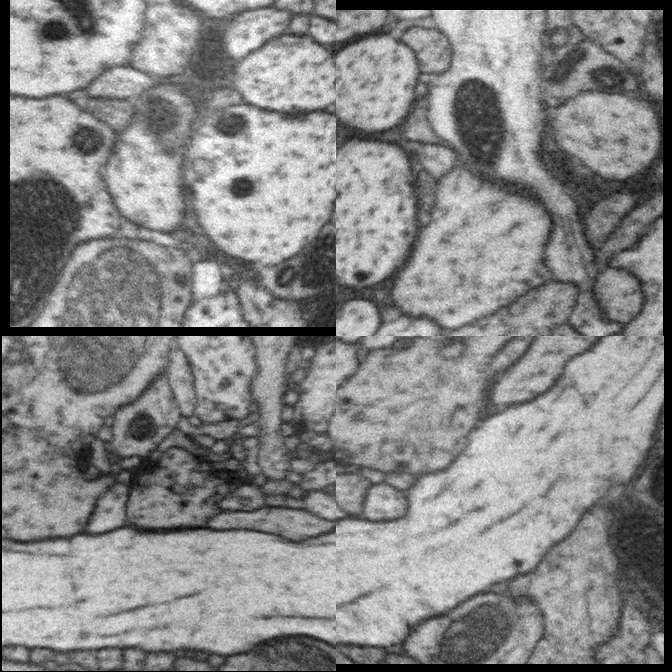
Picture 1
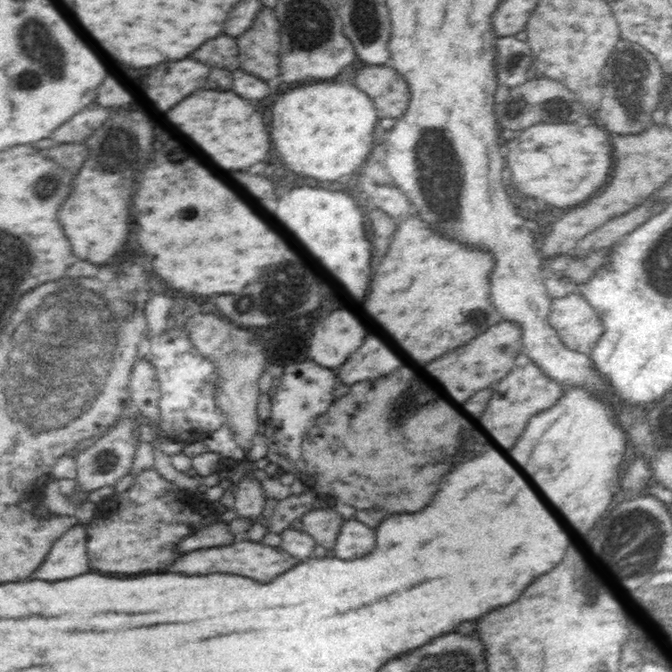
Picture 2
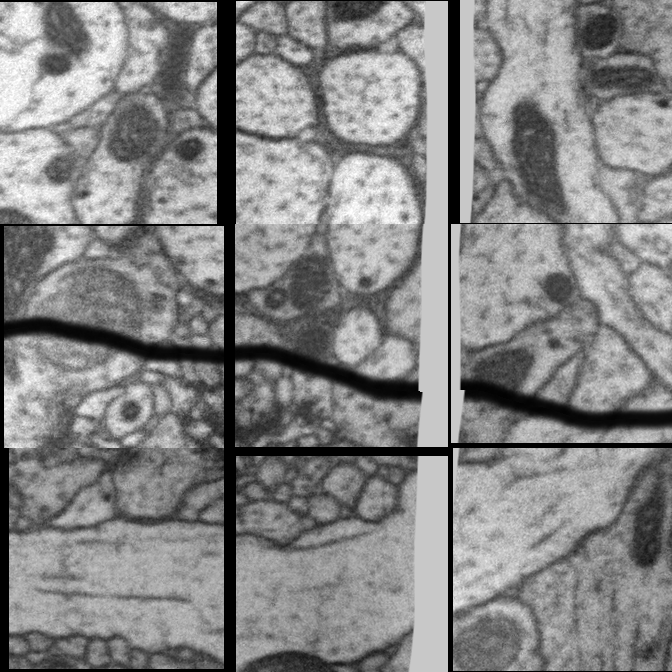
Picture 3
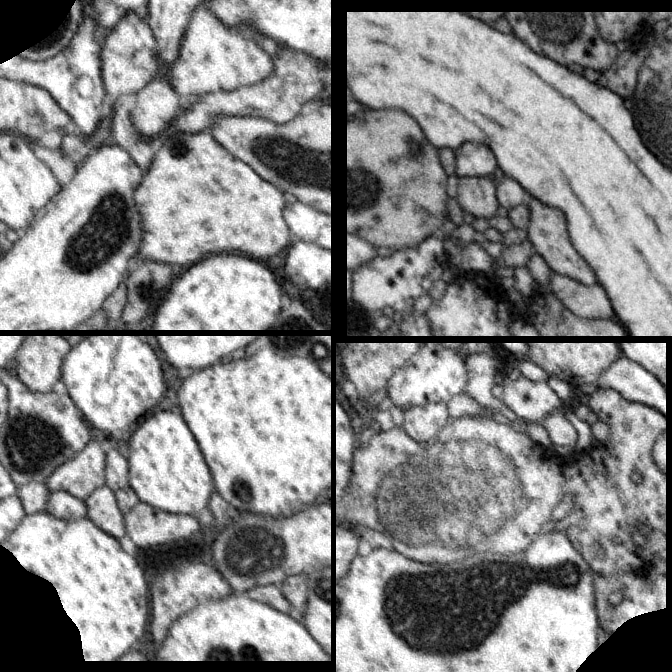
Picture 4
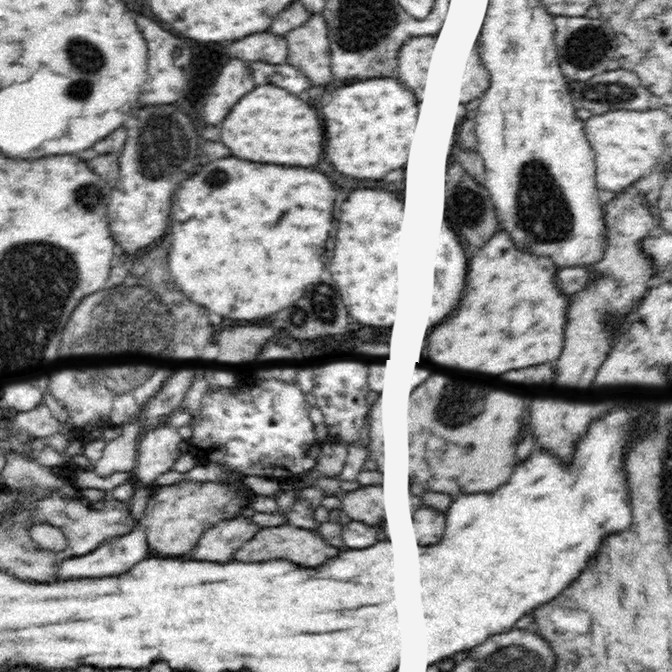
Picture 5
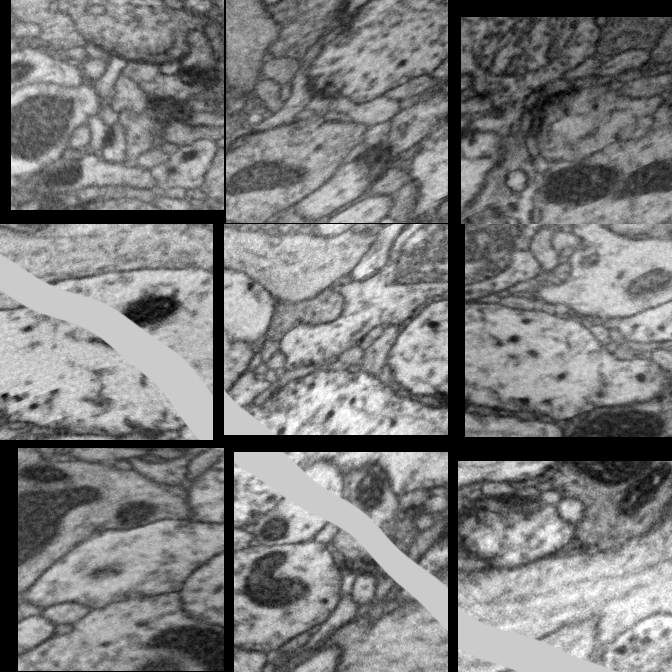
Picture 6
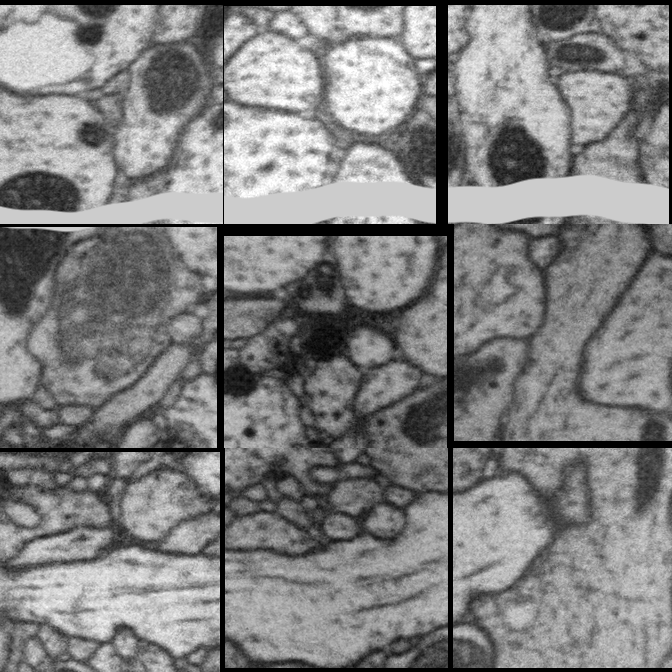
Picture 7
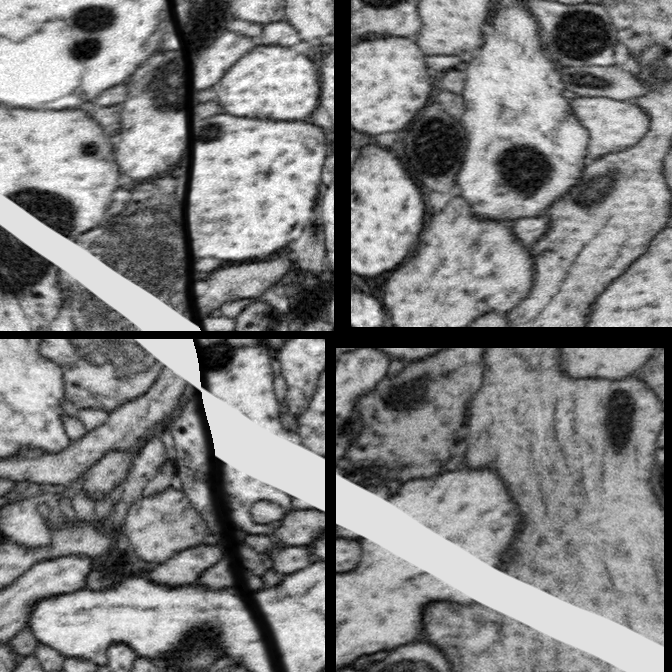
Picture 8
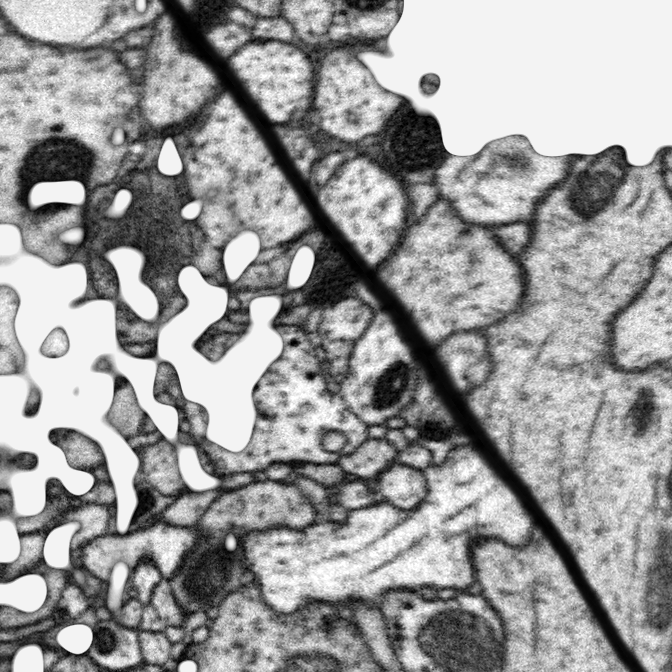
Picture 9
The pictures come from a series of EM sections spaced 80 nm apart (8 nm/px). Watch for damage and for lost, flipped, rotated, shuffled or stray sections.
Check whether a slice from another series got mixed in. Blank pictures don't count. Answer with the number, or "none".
6

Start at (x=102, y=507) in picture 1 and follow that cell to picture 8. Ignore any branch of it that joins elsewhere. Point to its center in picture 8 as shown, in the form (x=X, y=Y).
(x=0, y=616)

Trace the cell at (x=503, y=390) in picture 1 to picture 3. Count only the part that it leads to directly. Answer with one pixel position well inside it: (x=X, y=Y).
(x=612, y=372)

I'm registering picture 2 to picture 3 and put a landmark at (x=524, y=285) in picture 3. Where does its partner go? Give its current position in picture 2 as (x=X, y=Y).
(x=441, y=322)

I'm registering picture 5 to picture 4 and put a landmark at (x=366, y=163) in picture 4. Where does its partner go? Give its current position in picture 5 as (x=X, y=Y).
(x=477, y=422)

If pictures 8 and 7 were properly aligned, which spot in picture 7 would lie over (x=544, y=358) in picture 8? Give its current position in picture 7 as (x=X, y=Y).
(x=580, y=378)

